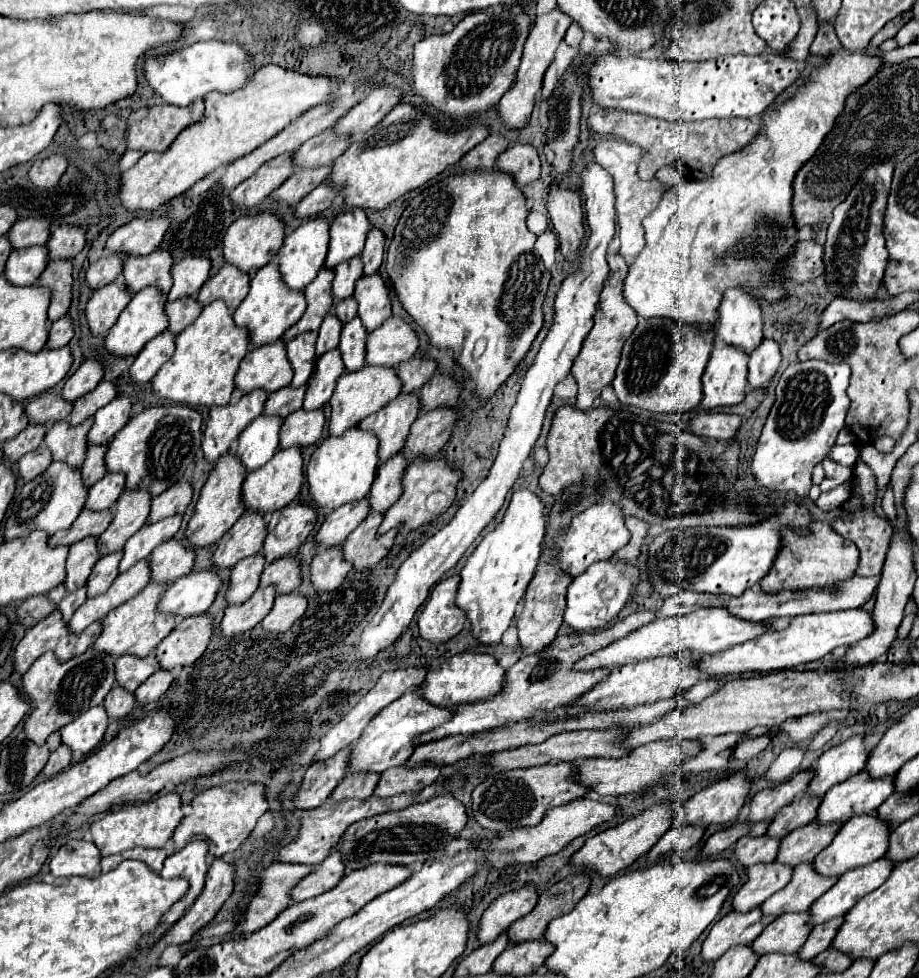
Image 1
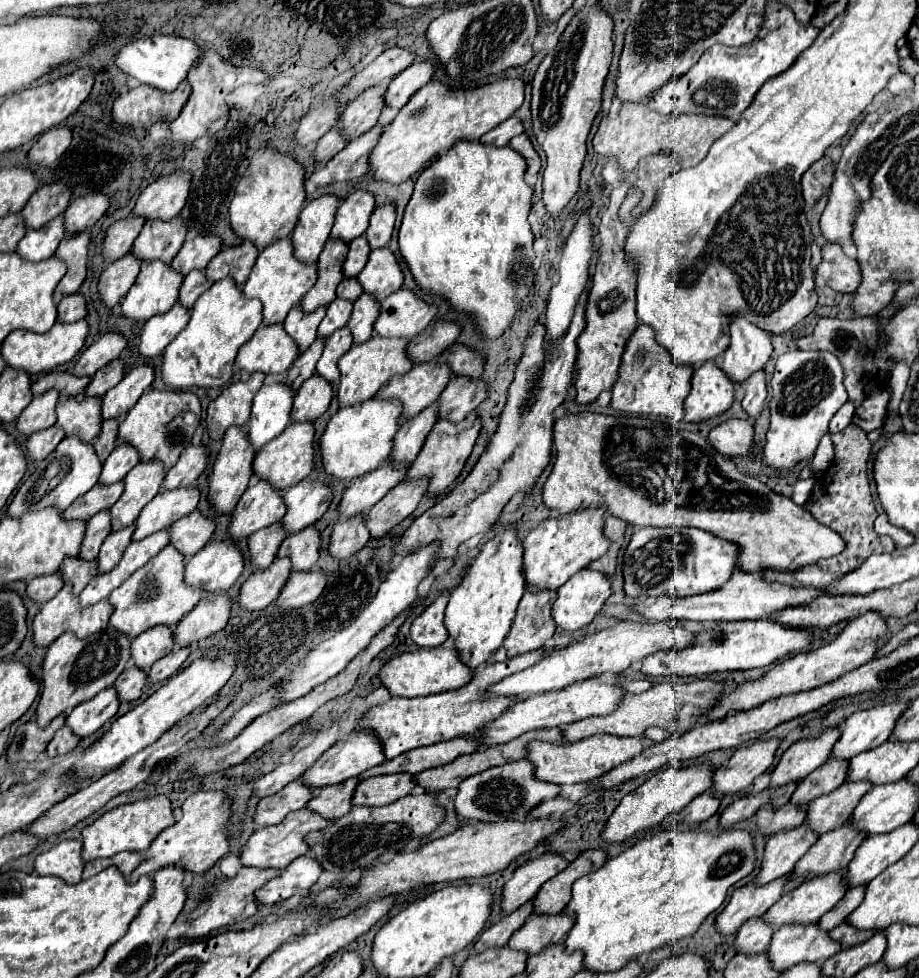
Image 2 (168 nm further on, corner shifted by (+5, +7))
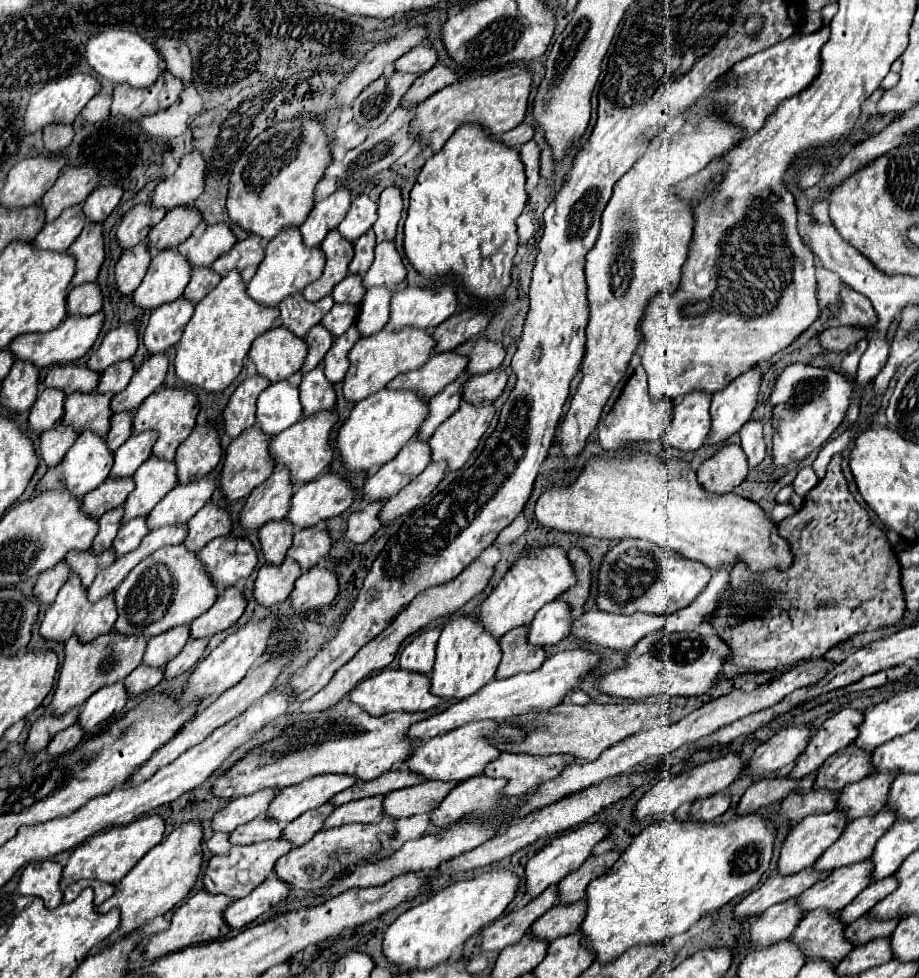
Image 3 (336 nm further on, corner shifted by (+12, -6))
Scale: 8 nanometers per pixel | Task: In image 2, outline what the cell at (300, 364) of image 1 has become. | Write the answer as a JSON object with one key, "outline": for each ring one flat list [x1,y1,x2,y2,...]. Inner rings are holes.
{"outline":[[296,304,288,312,288,316,284,320,284,330,296,340,300,352,304,352,316,340,316,330,318,330,318,324,322,322,324,314,326,314,326,306,320,306,314,312,304,312,300,304]]}

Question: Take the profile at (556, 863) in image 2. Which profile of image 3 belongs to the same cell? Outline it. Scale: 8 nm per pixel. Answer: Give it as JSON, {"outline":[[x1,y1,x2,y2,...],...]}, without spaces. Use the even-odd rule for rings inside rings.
{"outline":[[583,825,575,831,567,831,561,833,559,837,551,839,551,843,541,849,535,857,529,859,529,863,525,865,525,891,527,895,531,895,531,899,539,897,547,887,557,885,561,879,565,879,571,871,579,869,579,865,591,855,591,849,607,835,607,827,603,825]]}

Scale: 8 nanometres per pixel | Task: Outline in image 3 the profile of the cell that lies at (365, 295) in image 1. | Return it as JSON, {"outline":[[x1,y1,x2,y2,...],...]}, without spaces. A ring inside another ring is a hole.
{"outline":[[383,241,375,247,375,261,369,271,363,275,363,287,389,287,393,289,397,283,403,283,407,269,393,245,393,241]]}

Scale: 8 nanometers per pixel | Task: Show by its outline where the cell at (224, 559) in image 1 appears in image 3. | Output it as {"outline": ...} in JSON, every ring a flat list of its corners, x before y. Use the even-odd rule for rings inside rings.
{"outline":[[281,467,275,473,257,485,251,495,247,497,241,513,239,523,247,531,257,531,269,521,285,519,291,503,293,487,289,483,289,473]]}

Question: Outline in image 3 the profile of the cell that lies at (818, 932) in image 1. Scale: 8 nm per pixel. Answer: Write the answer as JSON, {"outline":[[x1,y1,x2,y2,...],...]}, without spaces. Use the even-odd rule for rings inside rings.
{"outline":[[885,877,881,881,873,881,869,883,841,913,839,919,841,923,853,923,853,919,859,919,861,915,865,915,877,901,881,901,883,897,887,897,893,889,897,887,895,877]]}

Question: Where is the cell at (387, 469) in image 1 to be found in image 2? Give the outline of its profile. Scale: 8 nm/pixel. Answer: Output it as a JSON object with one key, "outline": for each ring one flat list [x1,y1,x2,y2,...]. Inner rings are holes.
{"outline":[[438,402,430,404,424,408,418,416,406,418,394,438,394,448,392,448,392,460,394,462,404,462,410,464,418,456,428,432,438,420]]}

